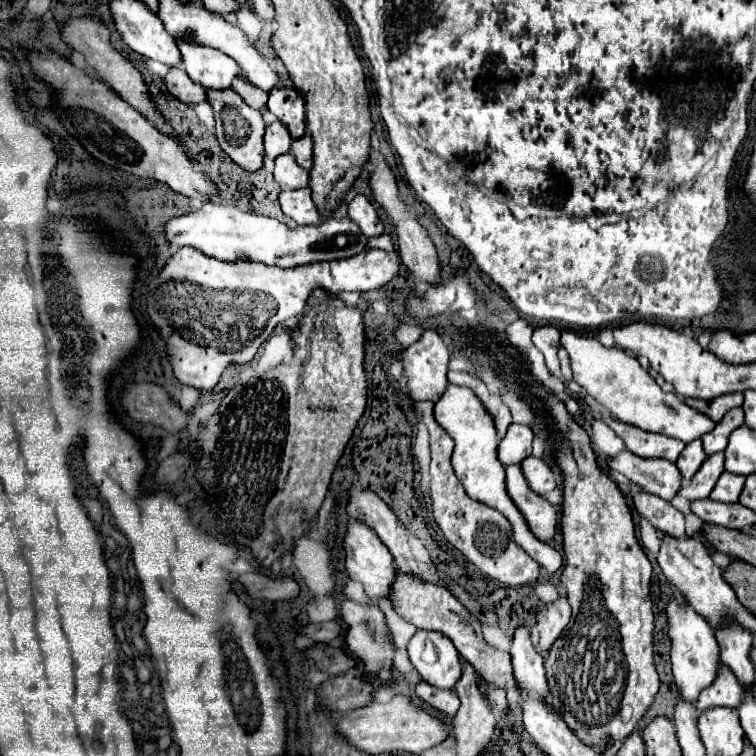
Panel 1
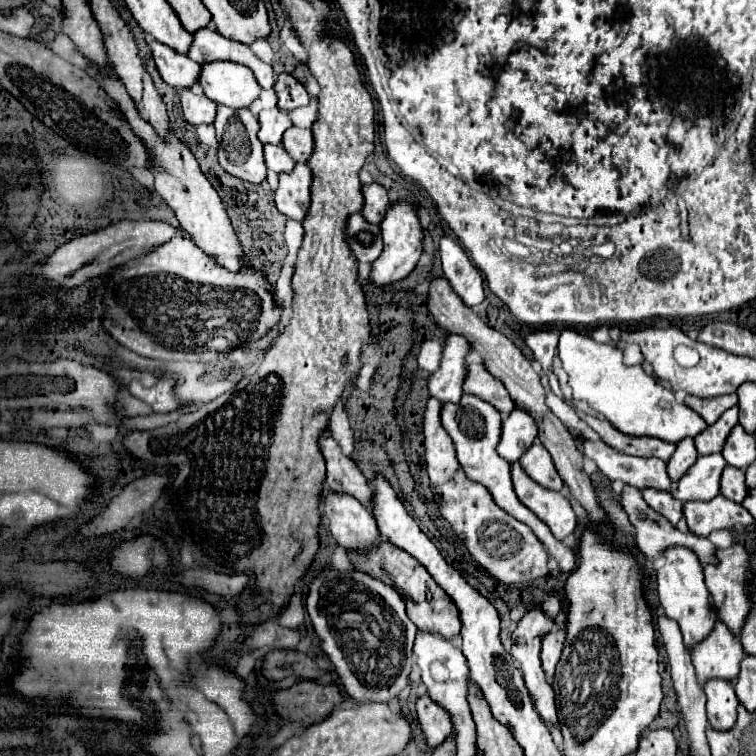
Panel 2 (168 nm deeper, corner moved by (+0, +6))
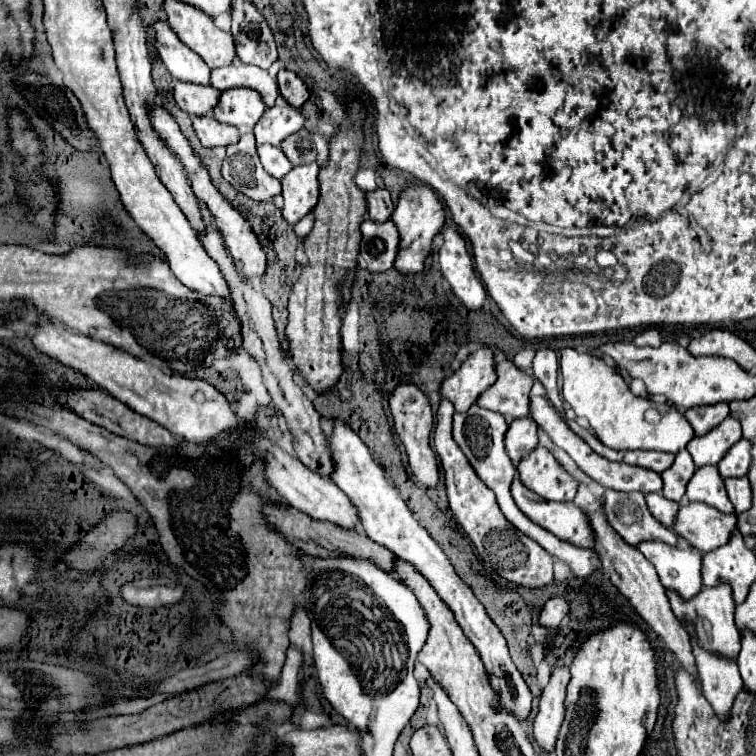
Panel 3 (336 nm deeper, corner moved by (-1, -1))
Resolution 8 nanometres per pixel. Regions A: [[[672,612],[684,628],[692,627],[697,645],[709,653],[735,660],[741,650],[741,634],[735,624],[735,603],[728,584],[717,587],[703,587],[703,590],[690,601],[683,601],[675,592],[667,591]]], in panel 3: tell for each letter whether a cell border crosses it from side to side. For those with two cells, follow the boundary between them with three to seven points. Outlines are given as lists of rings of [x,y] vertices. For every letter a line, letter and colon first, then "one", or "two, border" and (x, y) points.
A: one

